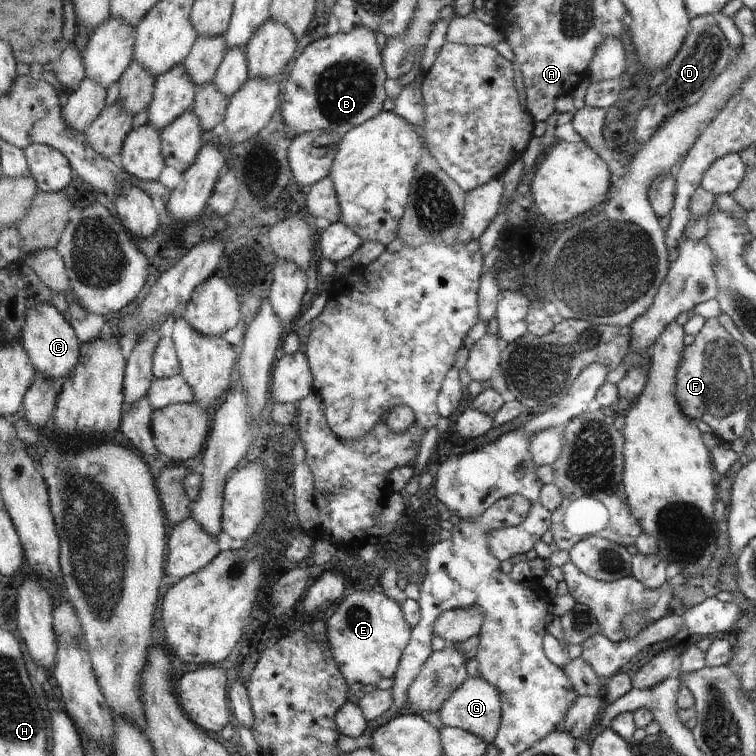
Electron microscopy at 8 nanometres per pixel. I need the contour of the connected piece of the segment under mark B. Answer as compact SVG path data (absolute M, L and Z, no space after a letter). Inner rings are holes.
M357 26L349 32L340 30L334 36L324 36L307 45L294 60L293 68L285 86L282 108L282 120L286 126L295 130L297 135L313 131L337 133L344 137L347 132L361 126L383 112L383 102L387 100L383 51L377 48L376 34L367 26Z

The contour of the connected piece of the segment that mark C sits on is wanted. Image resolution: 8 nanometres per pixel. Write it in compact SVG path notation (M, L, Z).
M43 302L43 304L27 310L21 340L31 362L35 364L37 372L45 374L47 378L57 382L57 385L63 384L63 380L67 376L71 376L71 372L79 364L82 342L79 340L78 333L74 329L74 325L65 320L63 313L59 313L51 302Z

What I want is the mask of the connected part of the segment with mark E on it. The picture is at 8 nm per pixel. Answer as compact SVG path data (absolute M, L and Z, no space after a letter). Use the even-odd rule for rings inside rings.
M376 588L370 591L349 591L339 603L338 609L326 620L326 628L326 636L335 662L341 674L347 679L352 692L369 690L372 684L376 684L383 678L393 679L412 635L412 626L405 620L402 603L399 604L397 600L389 598L387 594L383 594Z

